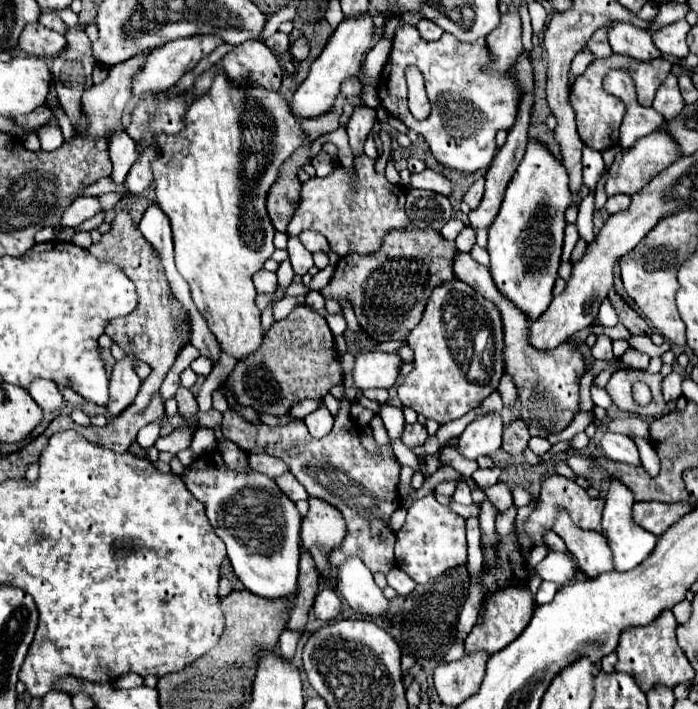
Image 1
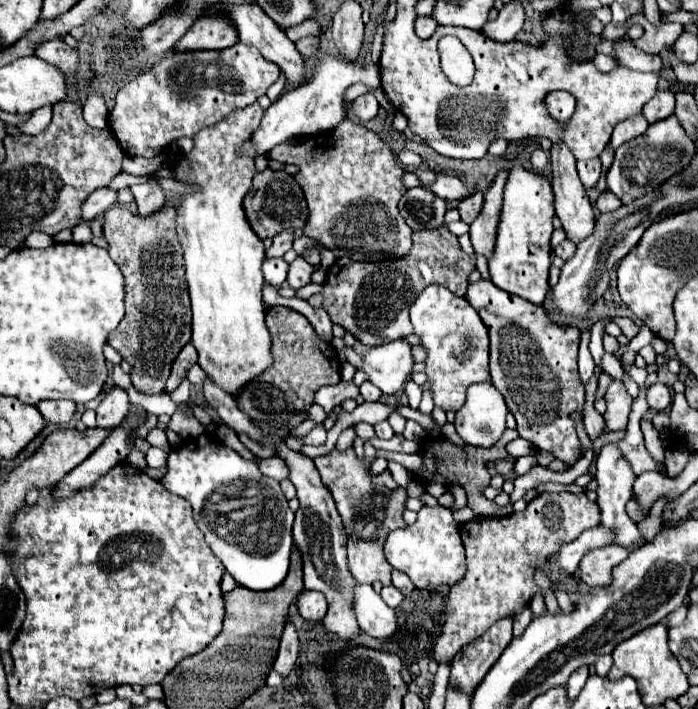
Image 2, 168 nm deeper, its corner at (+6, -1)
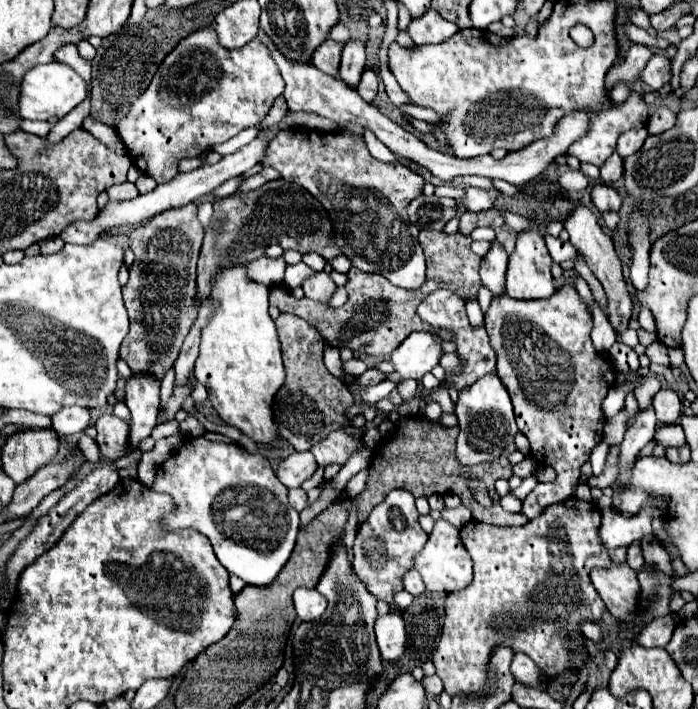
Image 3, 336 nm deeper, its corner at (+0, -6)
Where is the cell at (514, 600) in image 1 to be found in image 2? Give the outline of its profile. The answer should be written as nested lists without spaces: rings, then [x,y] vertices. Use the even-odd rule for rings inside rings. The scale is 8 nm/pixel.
[[[503,617],[487,633],[465,645],[451,663],[451,683],[473,693],[491,665],[513,639],[513,617]]]

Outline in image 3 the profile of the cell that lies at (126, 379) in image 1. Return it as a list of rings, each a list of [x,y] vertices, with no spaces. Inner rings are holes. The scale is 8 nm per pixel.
[[[103,414],[97,422],[97,444],[99,452],[103,458],[123,458],[127,454],[127,424],[113,416],[113,414]]]

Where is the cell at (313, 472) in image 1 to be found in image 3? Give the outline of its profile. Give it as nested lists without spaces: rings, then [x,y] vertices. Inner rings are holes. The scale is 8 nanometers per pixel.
[[[393,490],[387,500],[373,508],[367,522],[359,528],[353,544],[353,570],[365,588],[379,600],[389,604],[389,612],[401,614],[393,602],[393,594],[403,590],[403,574],[413,568],[415,554],[423,550],[427,534],[419,526],[419,512],[415,508],[415,498],[407,490]]]

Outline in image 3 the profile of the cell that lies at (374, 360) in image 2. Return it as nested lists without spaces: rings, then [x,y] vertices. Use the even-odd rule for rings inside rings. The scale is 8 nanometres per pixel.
[[[413,332],[391,354],[391,362],[403,378],[421,380],[423,374],[431,372],[439,364],[441,356],[441,344],[431,332]]]

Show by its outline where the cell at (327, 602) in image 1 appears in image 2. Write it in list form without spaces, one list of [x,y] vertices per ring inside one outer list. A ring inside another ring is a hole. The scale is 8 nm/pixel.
[[[303,591],[297,599],[297,607],[303,619],[321,621],[327,613],[327,599],[319,591]]]

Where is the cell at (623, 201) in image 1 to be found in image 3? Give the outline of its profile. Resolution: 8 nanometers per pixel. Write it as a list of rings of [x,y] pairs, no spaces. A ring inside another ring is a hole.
[[[597,184],[591,192],[593,196],[593,204],[597,206],[599,212],[607,212],[607,210],[619,210],[621,208],[621,196],[615,188],[605,186],[605,184]]]

